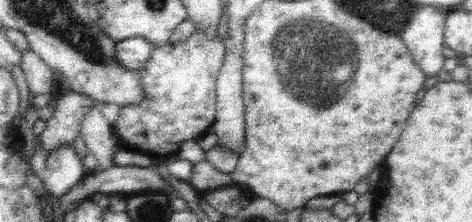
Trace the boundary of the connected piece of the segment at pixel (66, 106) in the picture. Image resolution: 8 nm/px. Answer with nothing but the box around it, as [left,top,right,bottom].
[37,91,93,155]

